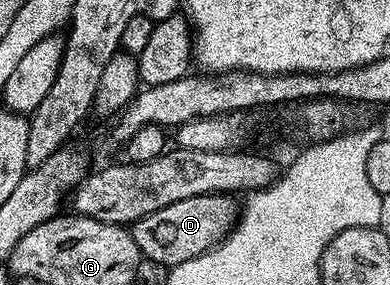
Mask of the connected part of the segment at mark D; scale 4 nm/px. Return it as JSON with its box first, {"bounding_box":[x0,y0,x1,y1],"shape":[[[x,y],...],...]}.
{"bounding_box":[129,193,240,267],"shape":[[[205,193],[192,199],[180,199],[180,203],[168,203],[168,207],[152,211],[152,215],[144,215],[129,226],[129,231],[147,262],[155,261],[165,267],[188,263],[188,259],[196,259],[196,255],[221,243],[237,225],[240,205],[234,200],[228,193]]]}

